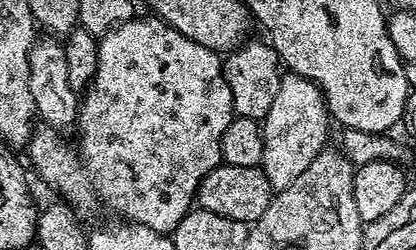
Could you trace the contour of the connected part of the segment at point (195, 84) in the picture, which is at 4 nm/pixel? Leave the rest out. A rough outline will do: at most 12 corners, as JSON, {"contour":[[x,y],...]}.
{"contour":[[162,19],[98,38],[78,154],[35,172],[75,208],[172,232],[223,165],[223,59]]}

